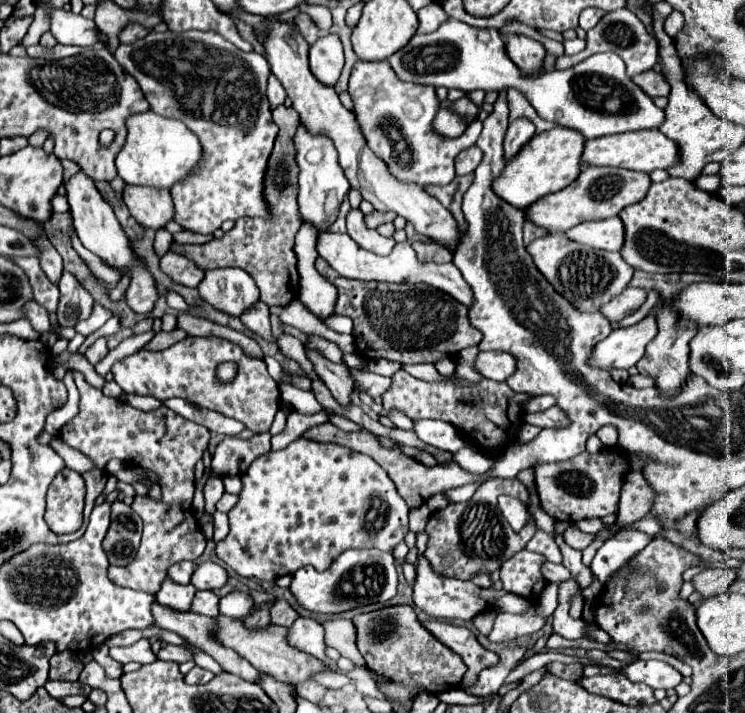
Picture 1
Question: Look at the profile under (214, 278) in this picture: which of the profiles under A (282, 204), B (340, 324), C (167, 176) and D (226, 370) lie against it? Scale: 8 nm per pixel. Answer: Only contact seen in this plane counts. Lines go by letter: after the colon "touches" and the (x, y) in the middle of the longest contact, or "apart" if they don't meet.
A: touches (244, 270)
B: apart
C: apart
D: apart

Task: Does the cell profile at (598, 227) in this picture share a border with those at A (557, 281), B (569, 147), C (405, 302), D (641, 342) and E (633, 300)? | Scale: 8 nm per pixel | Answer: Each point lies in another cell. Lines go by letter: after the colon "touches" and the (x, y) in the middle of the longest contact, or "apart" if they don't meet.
A: touches (588, 245)
B: apart
C: apart
D: apart
E: apart

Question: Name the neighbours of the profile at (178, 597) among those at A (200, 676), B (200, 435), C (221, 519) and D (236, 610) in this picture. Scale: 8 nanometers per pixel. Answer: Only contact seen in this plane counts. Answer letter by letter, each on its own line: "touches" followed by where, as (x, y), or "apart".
A: apart
B: touches (160, 584)
C: apart
D: apart

